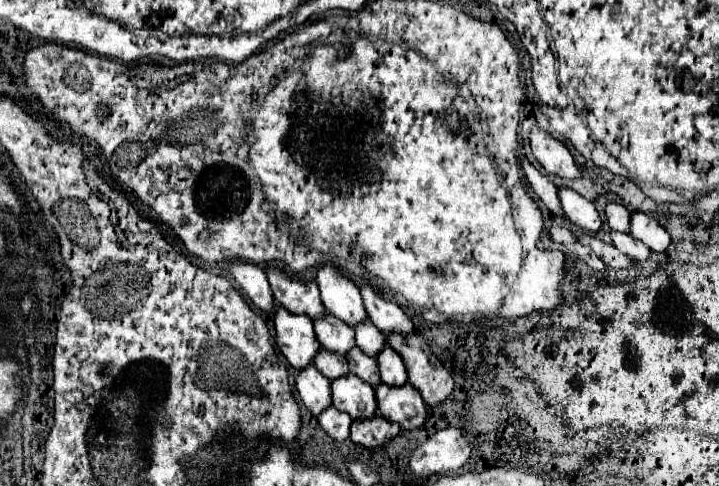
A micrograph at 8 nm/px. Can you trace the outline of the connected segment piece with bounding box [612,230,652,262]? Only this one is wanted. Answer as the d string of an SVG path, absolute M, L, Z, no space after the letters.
M612 230L612 244L622 252L622 254L626 254L626 256L630 256L632 260L636 260L636 262L644 262L644 260L648 260L650 256L652 256L652 250L646 246L646 244L642 244L640 240L634 240L630 234L626 234L626 232L614 232Z

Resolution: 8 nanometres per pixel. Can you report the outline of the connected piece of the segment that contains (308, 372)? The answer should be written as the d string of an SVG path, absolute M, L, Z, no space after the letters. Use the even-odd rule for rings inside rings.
M314 366L304 368L296 378L296 390L304 406L314 414L320 416L326 408L332 406L332 390L330 380L324 378Z

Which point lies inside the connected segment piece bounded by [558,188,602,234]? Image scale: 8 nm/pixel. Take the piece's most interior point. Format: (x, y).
(582, 212)

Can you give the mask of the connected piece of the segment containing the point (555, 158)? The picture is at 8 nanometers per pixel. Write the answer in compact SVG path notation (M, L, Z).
M534 128L530 132L530 148L534 158L544 166L548 174L568 180L578 180L582 176L582 168L576 164L570 150L544 130Z

